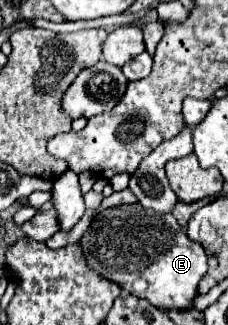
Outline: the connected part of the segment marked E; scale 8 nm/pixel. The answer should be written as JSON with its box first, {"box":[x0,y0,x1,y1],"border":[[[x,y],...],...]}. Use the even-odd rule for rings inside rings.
{"box":[78,203,206,309],"border":[[[140,203],[100,211],[78,245],[92,271],[120,285],[124,291],[150,301],[158,309],[190,309],[198,283],[206,273],[206,253],[202,245],[188,239],[174,215],[144,209]],[[142,279],[148,287],[138,293],[136,283]]]}

